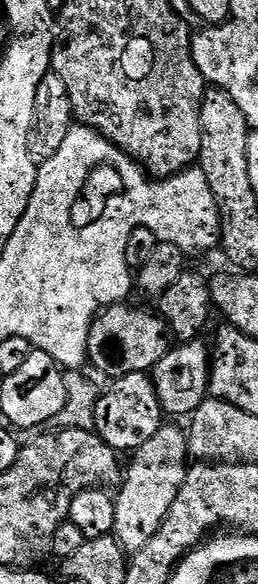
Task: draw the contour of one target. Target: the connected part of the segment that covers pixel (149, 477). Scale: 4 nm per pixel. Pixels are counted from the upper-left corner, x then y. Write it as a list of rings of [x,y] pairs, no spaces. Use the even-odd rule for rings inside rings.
[[[164,423],[163,427],[157,430],[157,434],[153,434],[153,438],[149,438],[149,442],[145,442],[145,446],[135,449],[133,455],[130,457],[130,460],[132,459],[131,465],[128,468],[126,465],[125,475],[118,485],[118,488],[120,488],[115,496],[117,518],[115,519],[113,535],[118,540],[119,545],[127,549],[128,553],[131,554],[137,550],[141,550],[141,546],[145,546],[145,542],[149,542],[149,538],[153,538],[153,534],[157,534],[157,530],[161,526],[165,514],[169,514],[169,506],[173,506],[173,498],[177,498],[177,494],[187,477],[187,469],[189,467],[187,441],[189,436],[184,429],[182,432],[181,429],[174,428],[171,424],[174,423]]]

